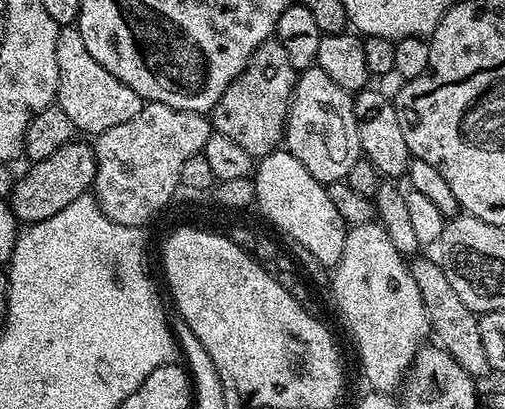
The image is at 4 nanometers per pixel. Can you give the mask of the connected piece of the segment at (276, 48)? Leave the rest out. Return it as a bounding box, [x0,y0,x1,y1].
[213,40,296,159]

